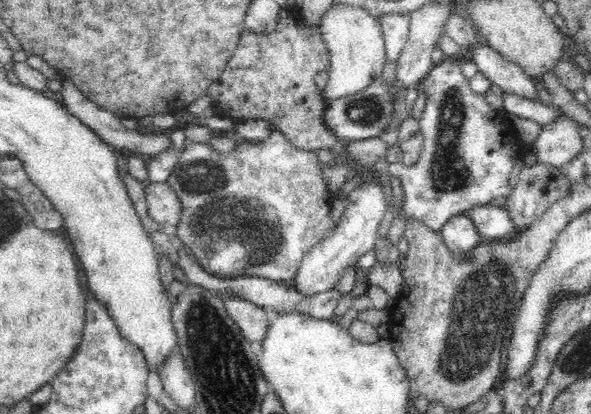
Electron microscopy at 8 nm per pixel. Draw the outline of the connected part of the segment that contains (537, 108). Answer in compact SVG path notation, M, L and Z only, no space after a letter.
M503 93L501 99L503 102L503 114L514 114L521 118L533 120L542 129L547 124L555 122L561 116L561 111L557 110L554 106L550 107L533 99L526 99L508 93Z

